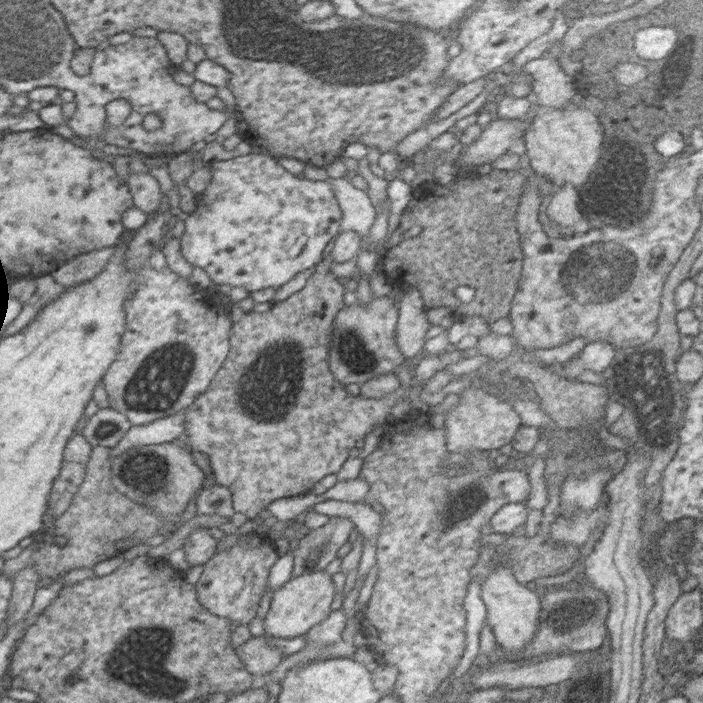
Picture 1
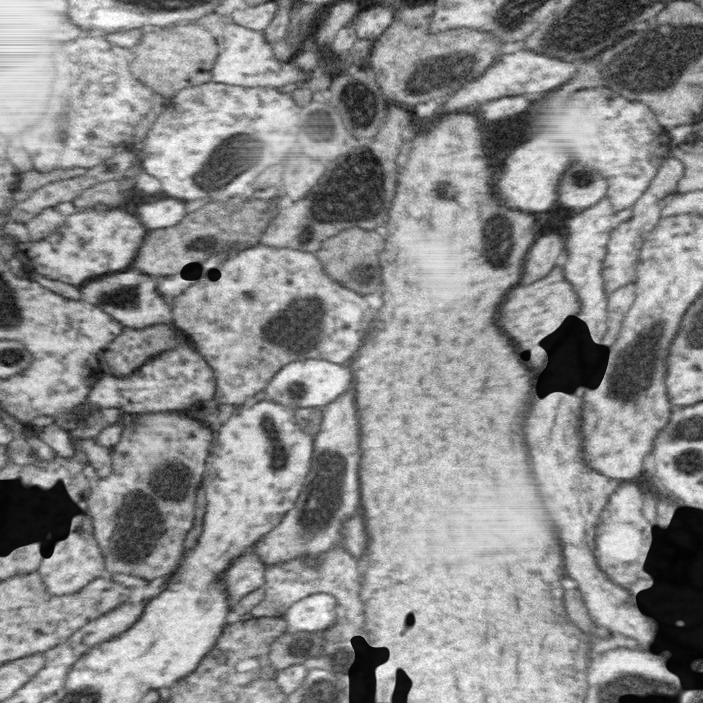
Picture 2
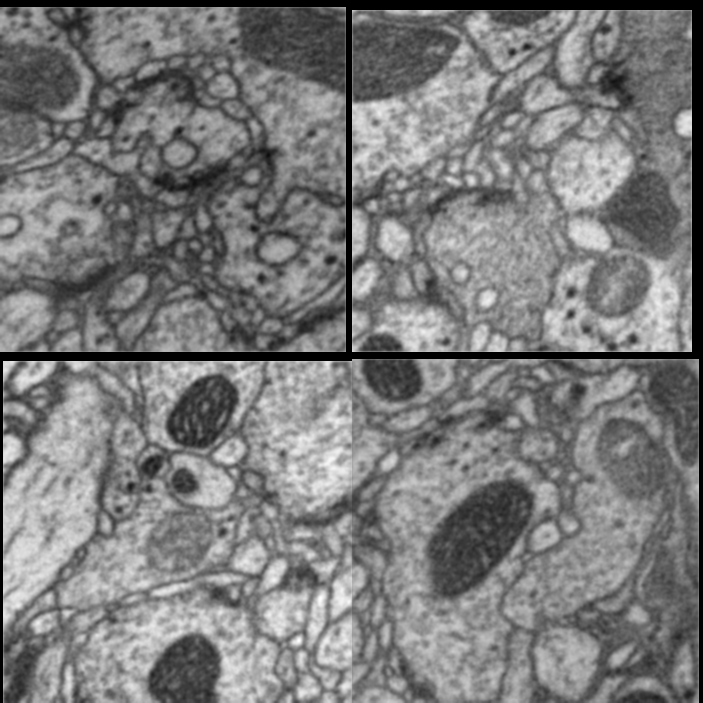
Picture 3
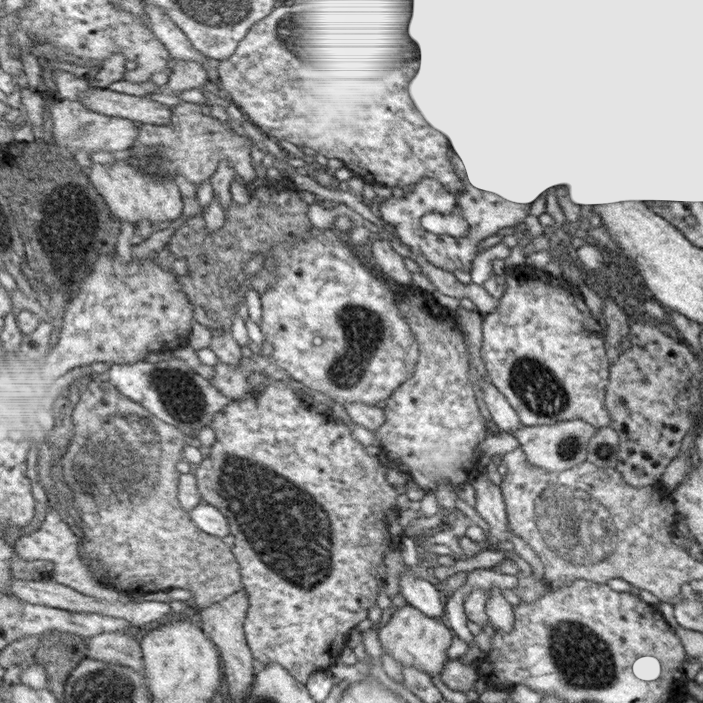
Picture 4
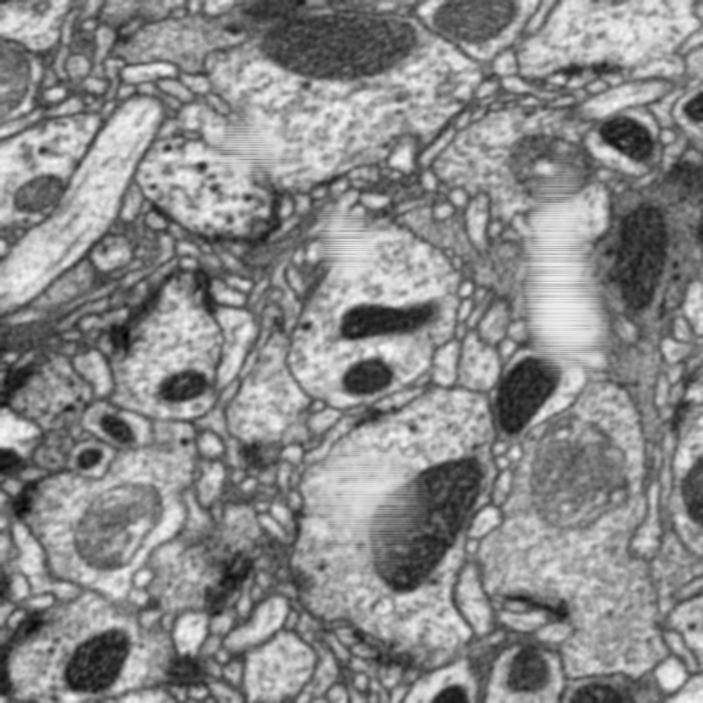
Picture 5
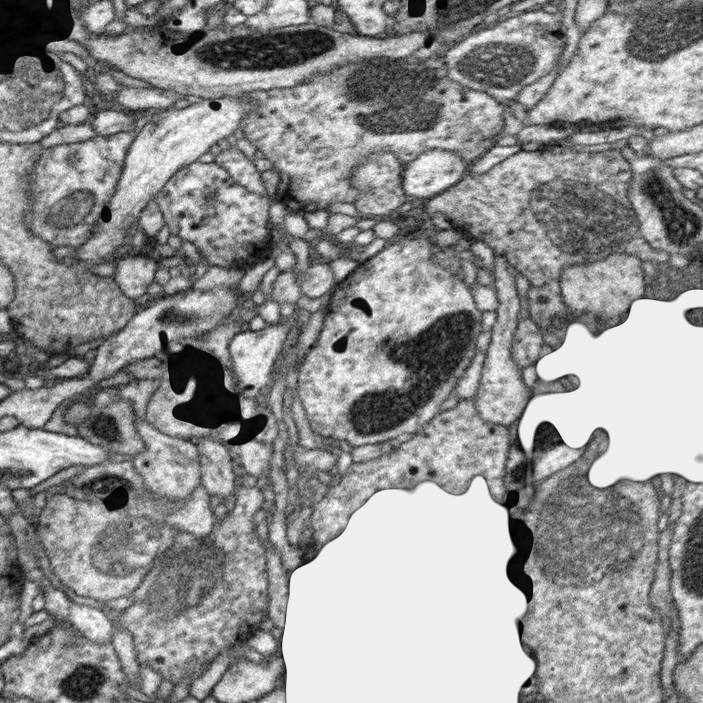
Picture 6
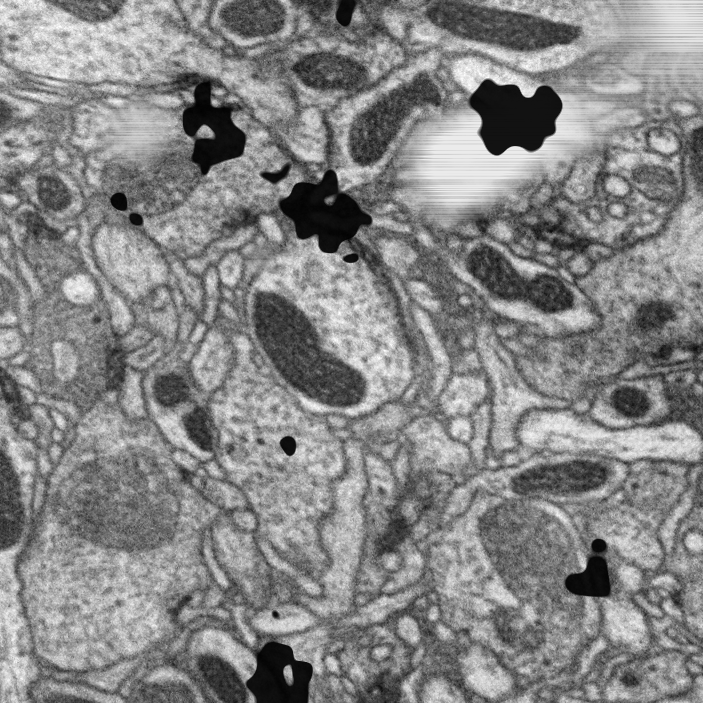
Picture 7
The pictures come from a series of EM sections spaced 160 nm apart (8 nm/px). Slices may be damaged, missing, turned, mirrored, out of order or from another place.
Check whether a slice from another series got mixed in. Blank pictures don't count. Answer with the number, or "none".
2

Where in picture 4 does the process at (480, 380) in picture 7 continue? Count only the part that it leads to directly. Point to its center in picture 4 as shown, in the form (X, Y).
(542, 347)

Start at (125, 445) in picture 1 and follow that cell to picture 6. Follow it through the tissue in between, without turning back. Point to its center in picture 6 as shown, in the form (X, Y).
(253, 353)

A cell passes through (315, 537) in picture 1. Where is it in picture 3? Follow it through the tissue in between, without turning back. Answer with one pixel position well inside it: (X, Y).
(351, 584)

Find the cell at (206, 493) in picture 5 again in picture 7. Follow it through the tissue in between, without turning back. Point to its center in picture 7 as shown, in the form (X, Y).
(511, 397)

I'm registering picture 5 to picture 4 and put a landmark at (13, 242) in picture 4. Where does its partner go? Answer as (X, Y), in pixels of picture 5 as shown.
(696, 246)

